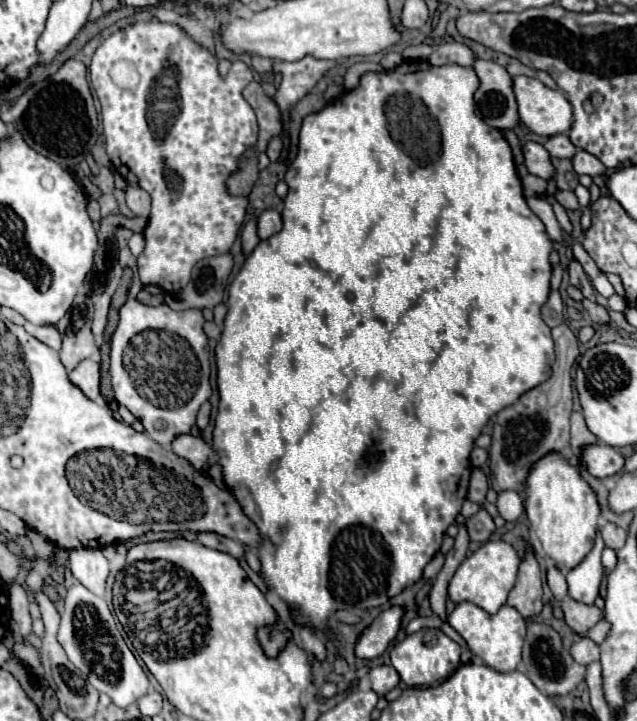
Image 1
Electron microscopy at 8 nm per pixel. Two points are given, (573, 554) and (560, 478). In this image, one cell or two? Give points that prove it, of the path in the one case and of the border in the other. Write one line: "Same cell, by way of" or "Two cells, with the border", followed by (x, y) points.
Same cell, by way of (565, 517)

